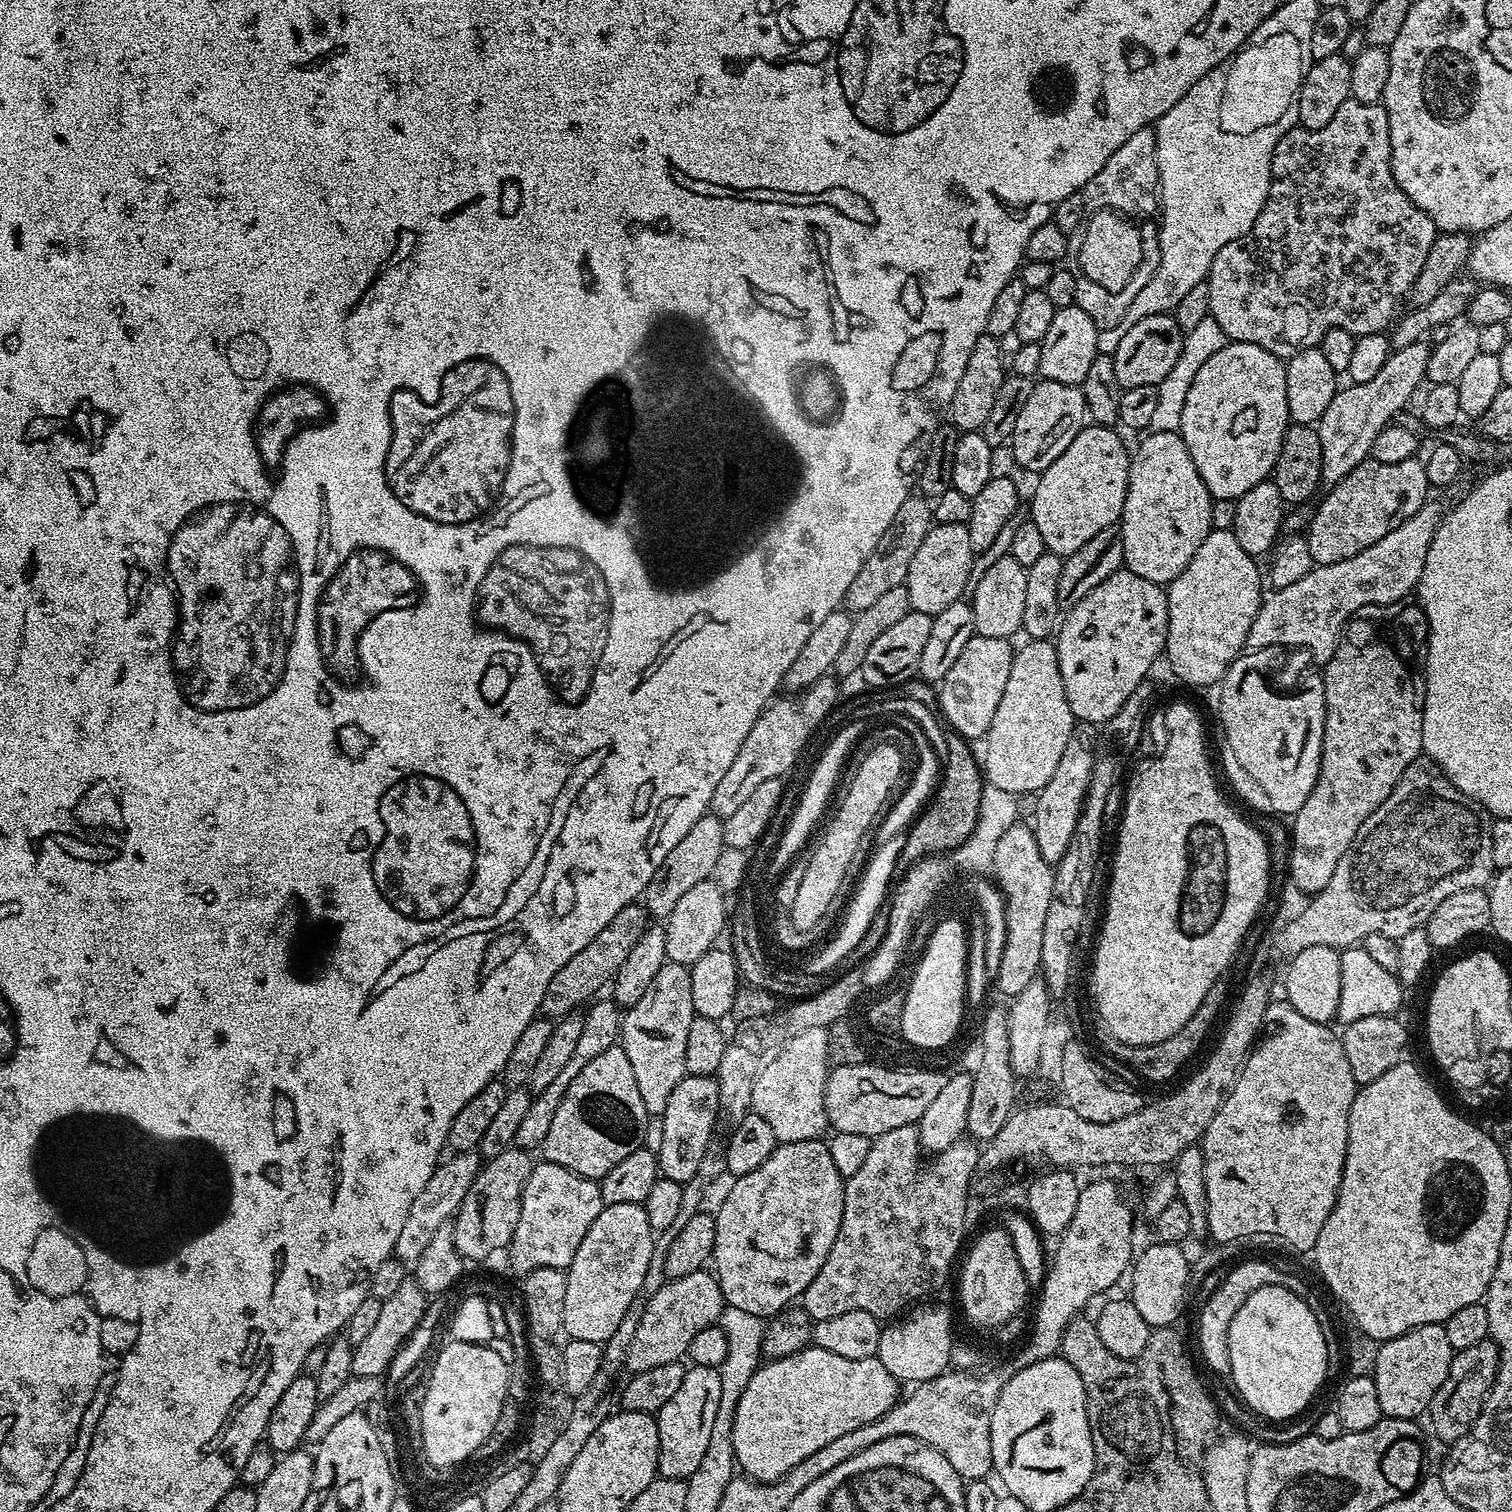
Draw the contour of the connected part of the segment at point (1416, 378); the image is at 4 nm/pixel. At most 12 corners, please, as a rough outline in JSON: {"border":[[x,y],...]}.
{"border":[[1424,340],[1349,383],[1315,425],[1321,485],[1371,457],[1428,375]]}

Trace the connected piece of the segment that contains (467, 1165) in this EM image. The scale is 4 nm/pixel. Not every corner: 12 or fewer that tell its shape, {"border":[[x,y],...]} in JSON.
{"border":[[479,1151],[437,1164],[414,1198],[394,1256],[412,1266],[455,1217]]}

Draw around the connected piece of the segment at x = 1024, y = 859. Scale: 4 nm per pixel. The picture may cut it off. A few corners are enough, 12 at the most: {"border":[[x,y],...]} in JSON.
{"border":[[1032,828],[998,838],[991,871],[1005,932],[994,988],[1037,979],[1053,867]]}

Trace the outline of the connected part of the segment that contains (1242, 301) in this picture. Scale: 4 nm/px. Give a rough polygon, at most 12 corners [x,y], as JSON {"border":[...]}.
{"border":[[1383,103],[1274,146],[1208,271],[1232,342],[1387,333],[1434,246]]}

